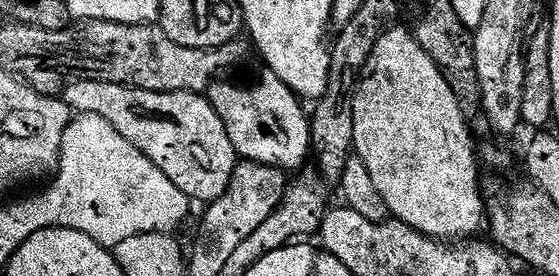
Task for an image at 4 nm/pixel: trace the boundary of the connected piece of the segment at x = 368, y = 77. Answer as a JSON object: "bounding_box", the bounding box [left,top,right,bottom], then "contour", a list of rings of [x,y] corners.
{"bounding_box":[353,26,485,241],"contour":[[[399,26],[388,27],[377,45],[373,45],[373,53],[357,84],[353,96],[354,154],[365,163],[390,214],[398,222],[440,241],[463,241],[478,236],[475,234],[479,226],[485,223],[485,197],[481,183],[479,187],[477,143],[475,147],[471,140],[469,121],[461,113],[449,81],[433,65],[433,57],[421,49],[406,26]]]}

